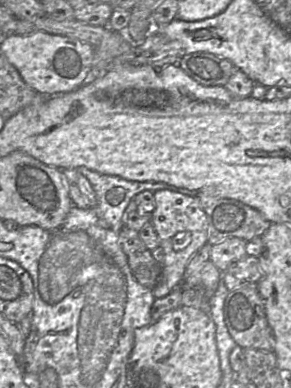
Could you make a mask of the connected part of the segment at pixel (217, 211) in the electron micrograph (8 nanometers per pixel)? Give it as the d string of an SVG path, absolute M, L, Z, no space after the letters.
M204 193L196 196L208 218L208 241L218 244L237 237L250 241L269 229L271 223L256 209L237 200L217 198Z

